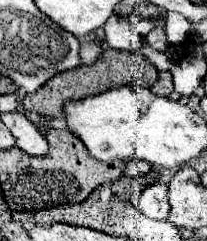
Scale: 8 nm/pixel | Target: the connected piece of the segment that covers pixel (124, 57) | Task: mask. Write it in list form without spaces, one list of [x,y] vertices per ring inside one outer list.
[[[107,49],[107,51],[103,51],[103,55],[93,65],[79,65],[71,71],[63,71],[63,73],[51,77],[51,81],[47,81],[47,85],[43,85],[43,89],[25,95],[21,105],[31,113],[59,119],[61,117],[61,105],[65,99],[81,99],[81,97],[97,95],[97,93],[103,93],[111,87],[125,85],[125,83],[139,83],[139,85],[151,87],[155,81],[157,81],[157,69],[155,69],[155,65],[149,63],[149,59],[145,55],[141,55],[137,51]]]

